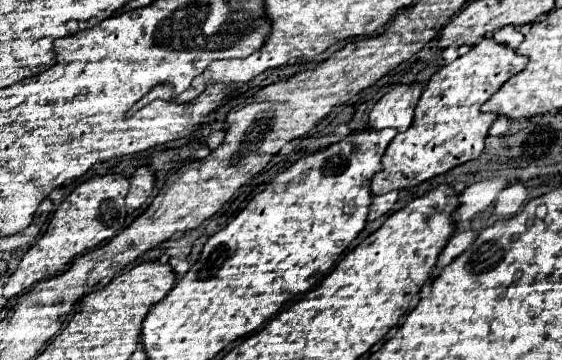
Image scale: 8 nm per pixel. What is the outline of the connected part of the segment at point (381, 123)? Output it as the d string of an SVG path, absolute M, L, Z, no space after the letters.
M417 84L395 86L371 110L369 126L373 130L383 130L383 128L395 128L399 132L407 130L413 122L413 110L417 106L421 92L423 90Z

